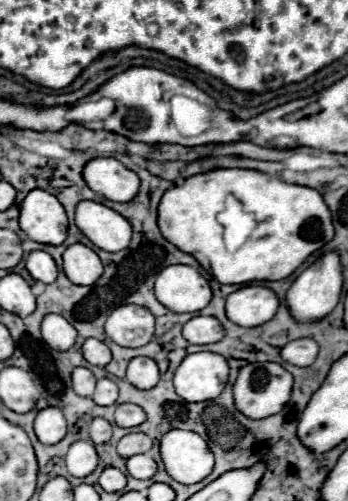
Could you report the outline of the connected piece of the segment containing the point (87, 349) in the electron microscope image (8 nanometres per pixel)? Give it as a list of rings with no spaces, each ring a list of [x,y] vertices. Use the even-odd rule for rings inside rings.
[[[88,338],[84,344],[82,344],[82,354],[84,358],[90,362],[90,364],[96,364],[96,366],[106,366],[110,360],[112,360],[112,354],[110,354],[110,348],[96,340],[96,338]]]

